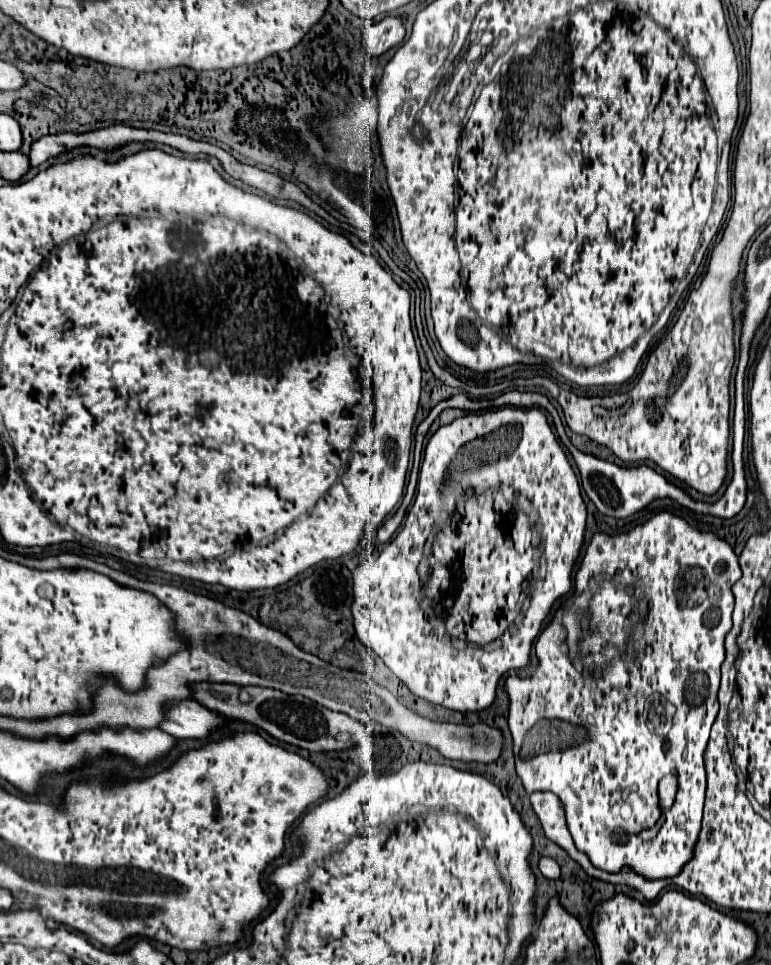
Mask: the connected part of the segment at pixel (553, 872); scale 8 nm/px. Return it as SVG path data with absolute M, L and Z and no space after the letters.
M541 857L539 859L539 871L547 877L547 879L557 879L559 877L559 865L555 859L551 857Z

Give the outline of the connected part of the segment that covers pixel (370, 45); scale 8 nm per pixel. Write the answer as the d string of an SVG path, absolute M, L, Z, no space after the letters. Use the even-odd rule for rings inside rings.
M385 17L383 21L371 23L362 30L362 39L369 57L379 57L387 49L399 45L405 37L403 21L397 17Z

